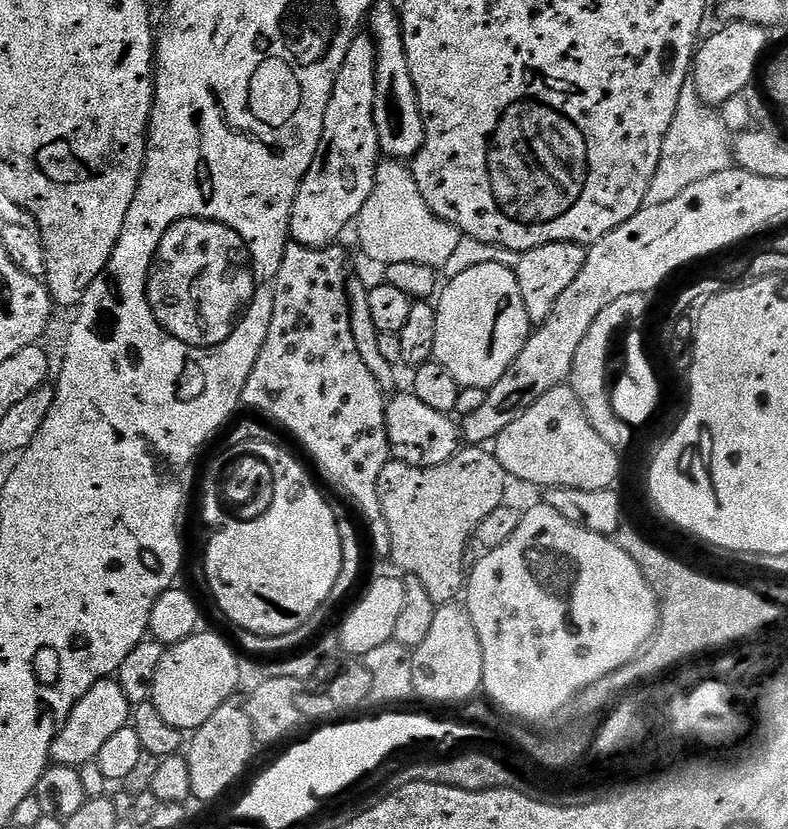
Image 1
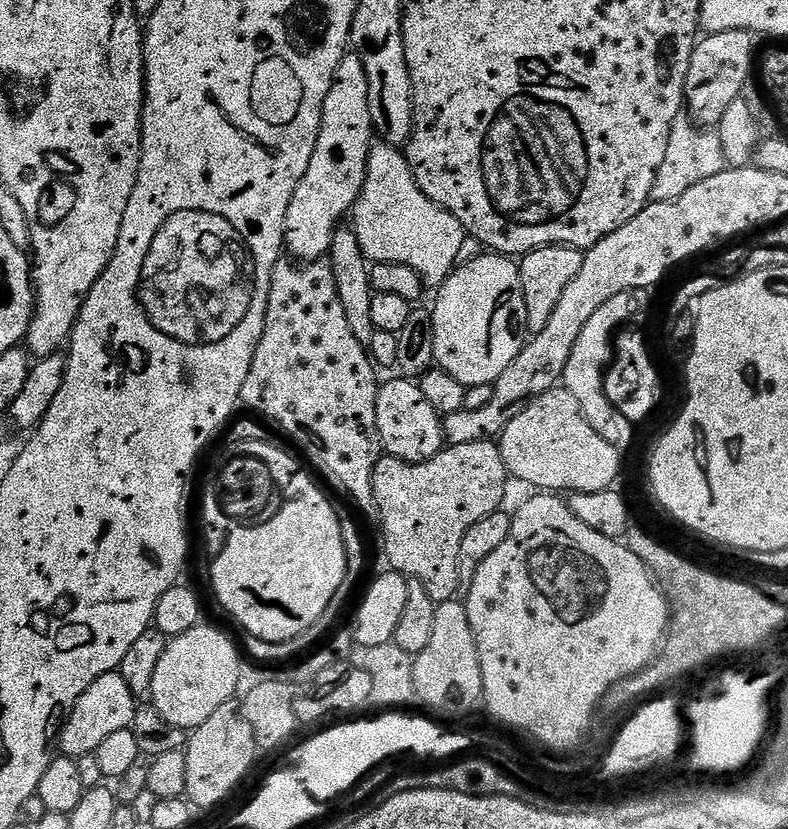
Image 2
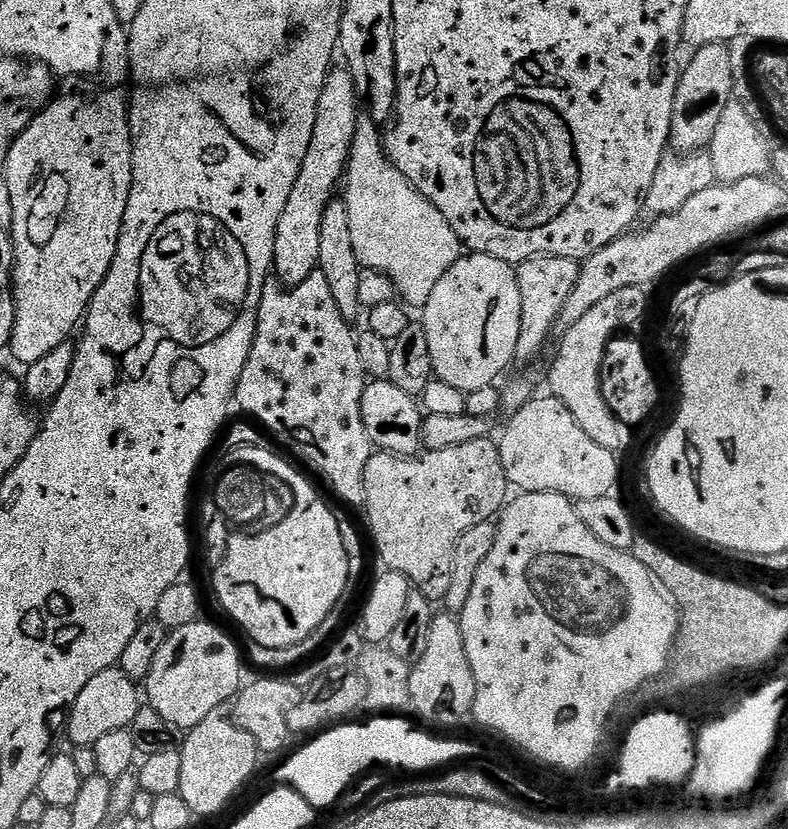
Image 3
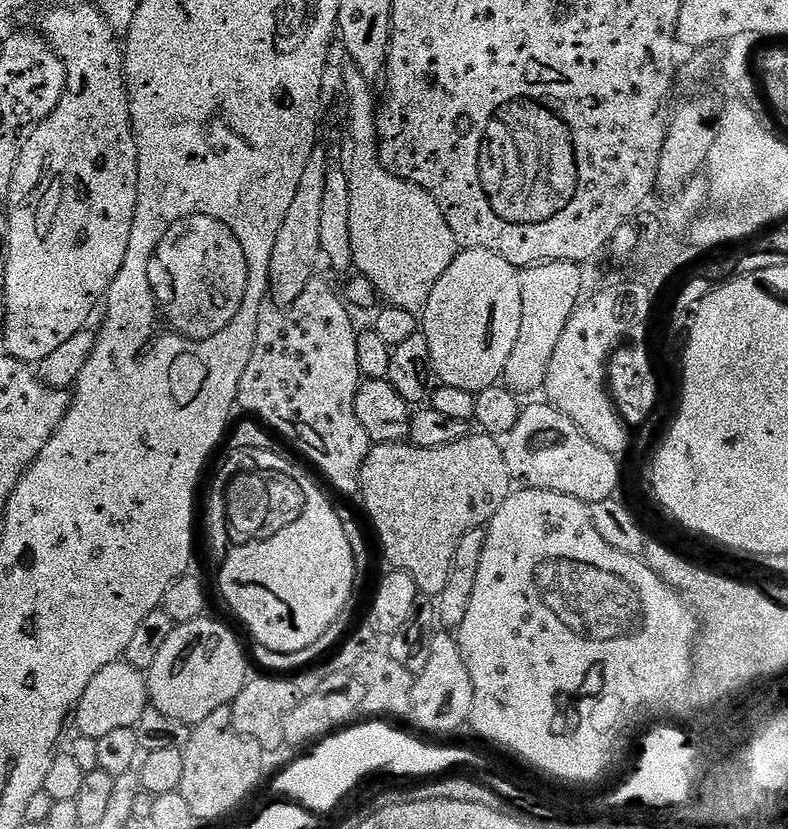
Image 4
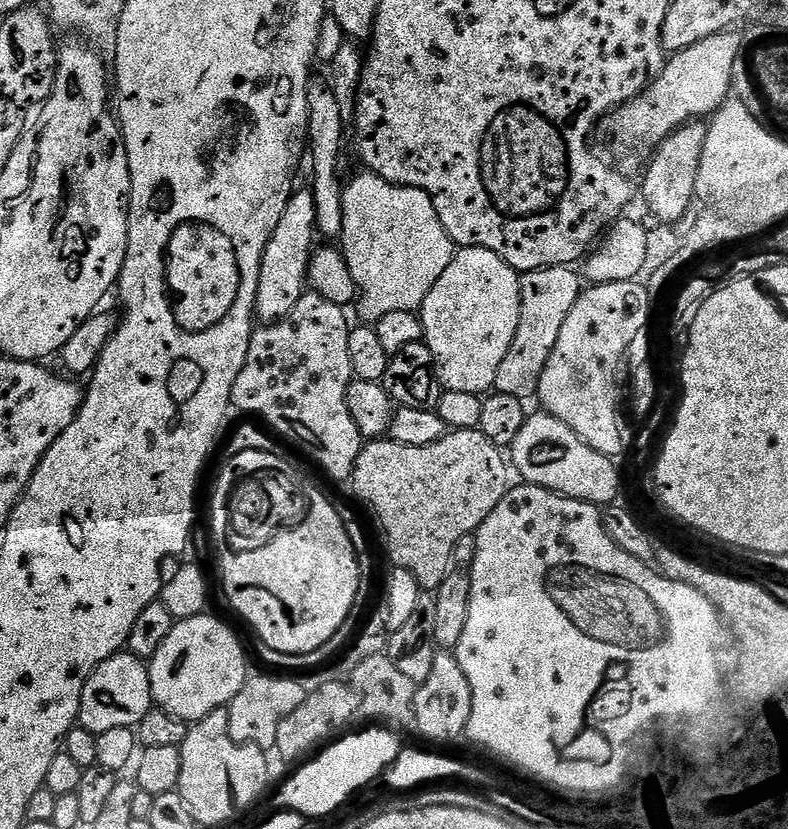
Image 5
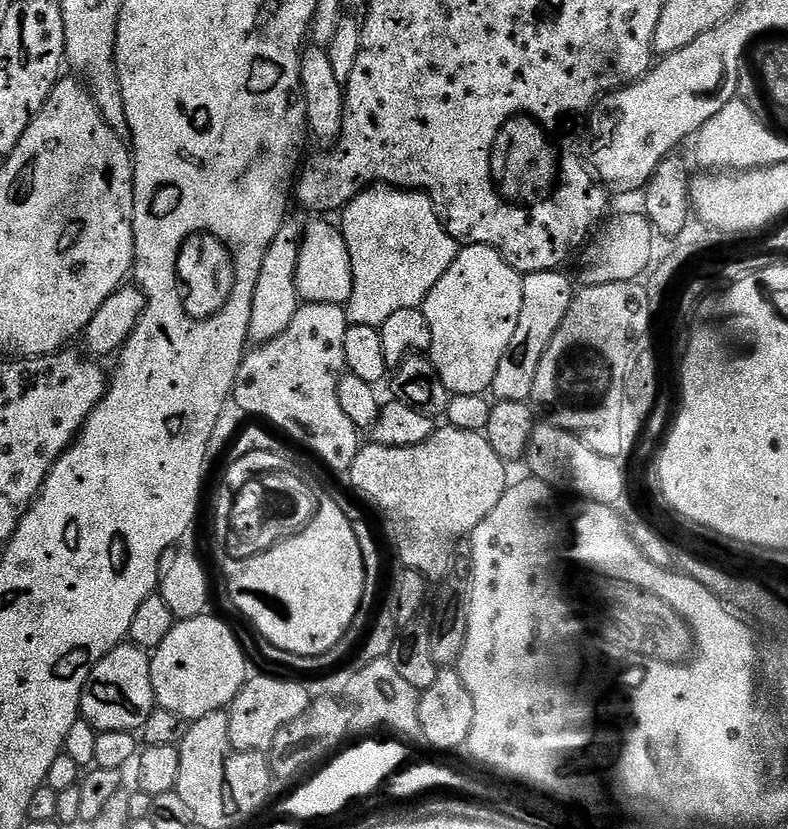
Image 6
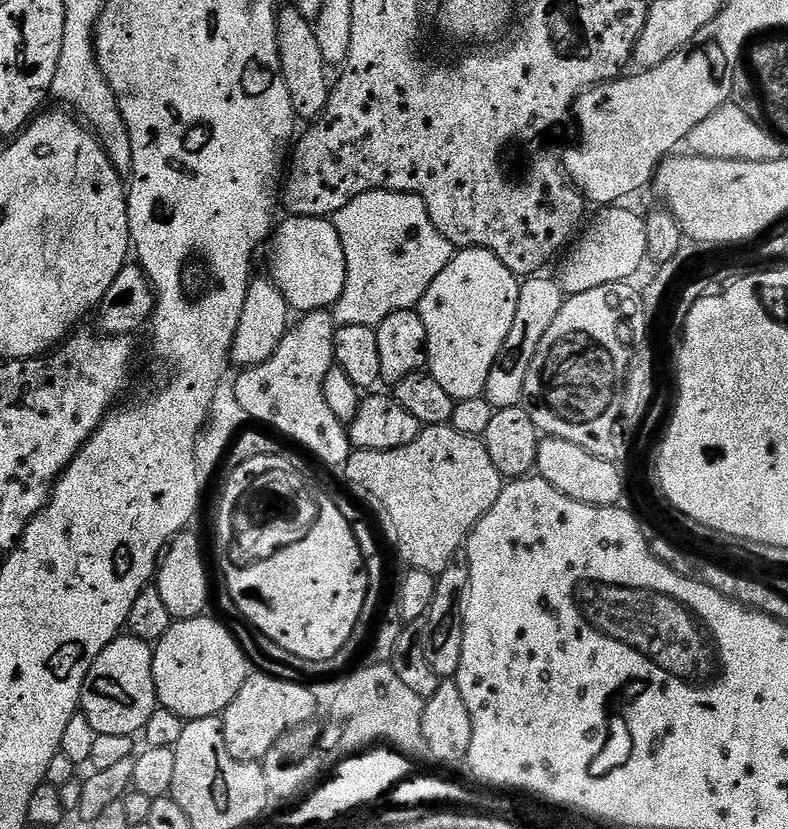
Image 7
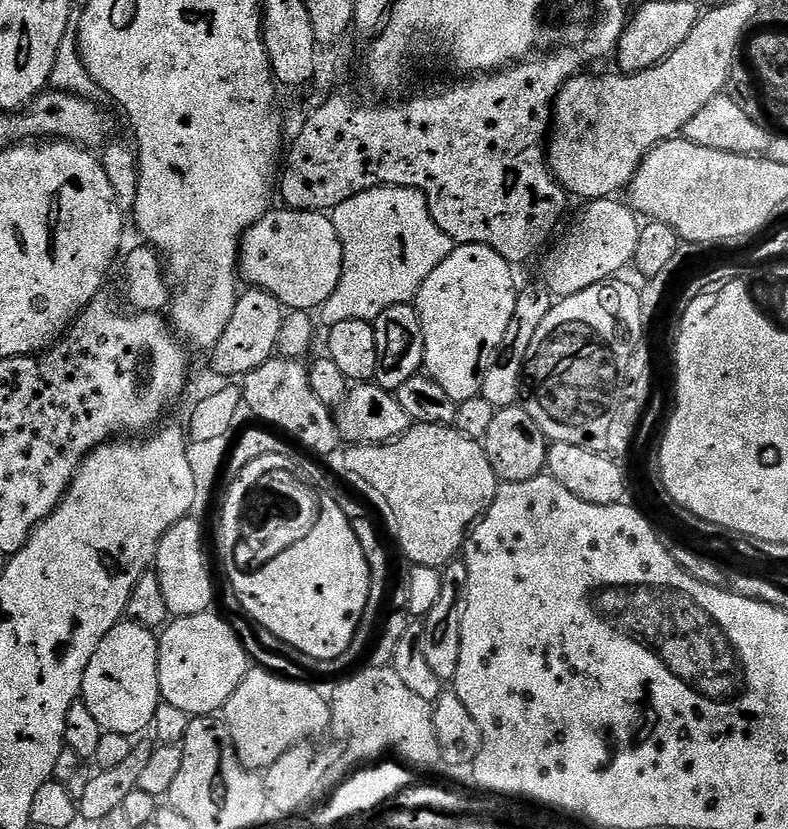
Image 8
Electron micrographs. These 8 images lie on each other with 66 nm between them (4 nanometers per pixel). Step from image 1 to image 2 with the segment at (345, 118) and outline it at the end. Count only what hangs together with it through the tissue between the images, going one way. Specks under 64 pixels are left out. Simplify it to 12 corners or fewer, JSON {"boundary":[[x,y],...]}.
{"boundary":[[344,53],[286,210],[289,257],[329,255],[367,176],[366,70]]}

